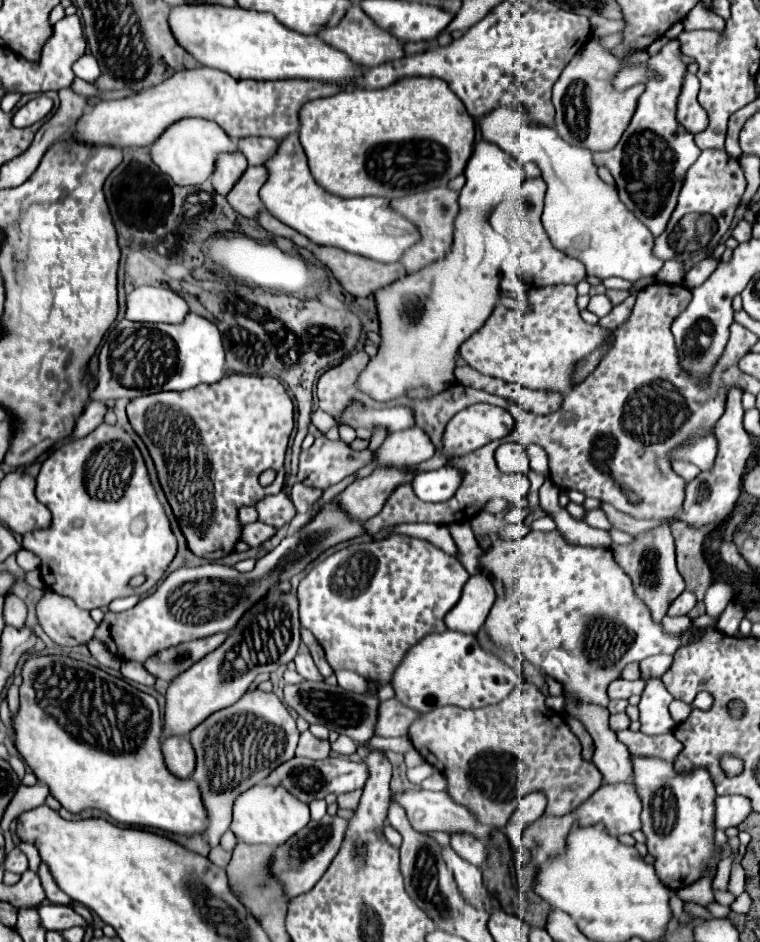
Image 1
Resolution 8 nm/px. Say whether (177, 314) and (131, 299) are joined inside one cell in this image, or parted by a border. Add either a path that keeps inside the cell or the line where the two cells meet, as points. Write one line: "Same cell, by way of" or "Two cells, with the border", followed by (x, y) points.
Same cell, by way of (154, 310)

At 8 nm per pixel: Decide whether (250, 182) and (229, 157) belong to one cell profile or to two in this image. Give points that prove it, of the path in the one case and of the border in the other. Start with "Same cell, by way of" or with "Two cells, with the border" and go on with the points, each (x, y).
Two cells, with the border (226, 197), (228, 192), (231, 192), (231, 189), (235, 187), (240, 176), (243, 176), (249, 165)

